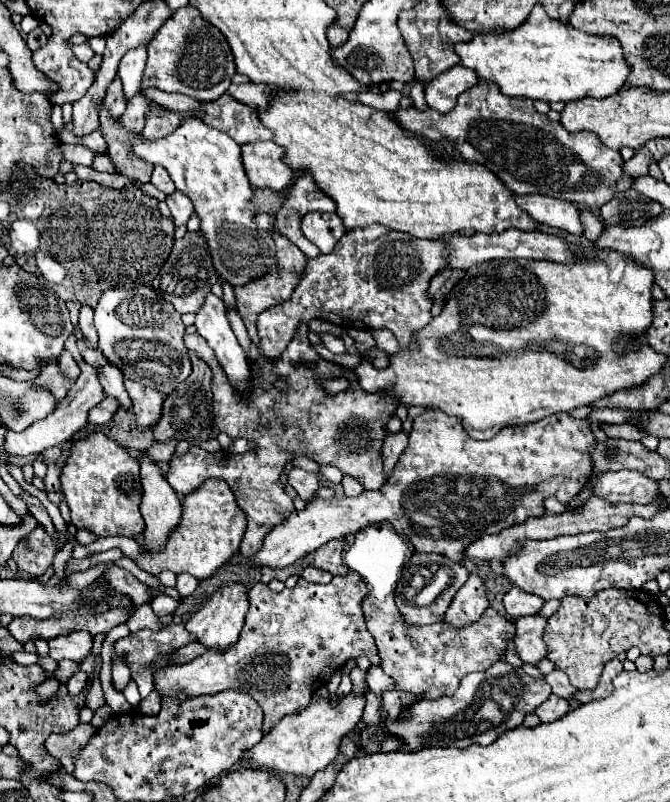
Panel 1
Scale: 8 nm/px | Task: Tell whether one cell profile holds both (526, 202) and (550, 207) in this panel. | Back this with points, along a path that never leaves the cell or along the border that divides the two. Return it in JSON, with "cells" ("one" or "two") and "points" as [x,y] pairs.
{"cells":"one","points":[[545,201]]}

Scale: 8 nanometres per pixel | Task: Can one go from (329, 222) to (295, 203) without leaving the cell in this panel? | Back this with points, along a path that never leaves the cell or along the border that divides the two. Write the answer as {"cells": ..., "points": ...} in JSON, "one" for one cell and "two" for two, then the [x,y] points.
{"cells":"two","points":[[320,252],[317,246],[314,246],[311,242],[308,242],[307,238],[304,238],[303,232],[300,230],[301,219],[310,212],[336,212]]}

